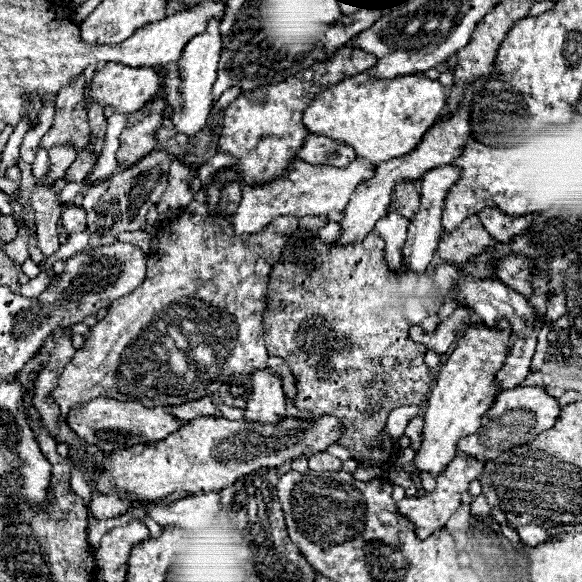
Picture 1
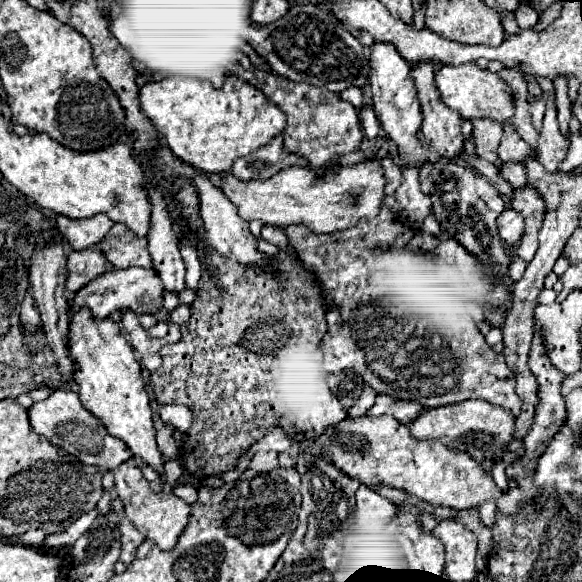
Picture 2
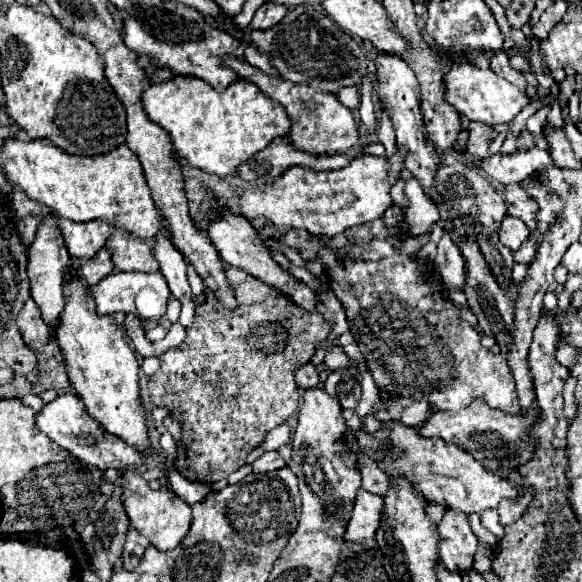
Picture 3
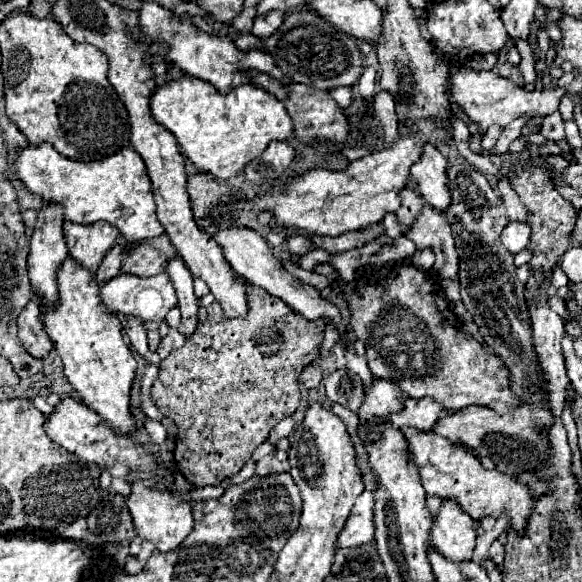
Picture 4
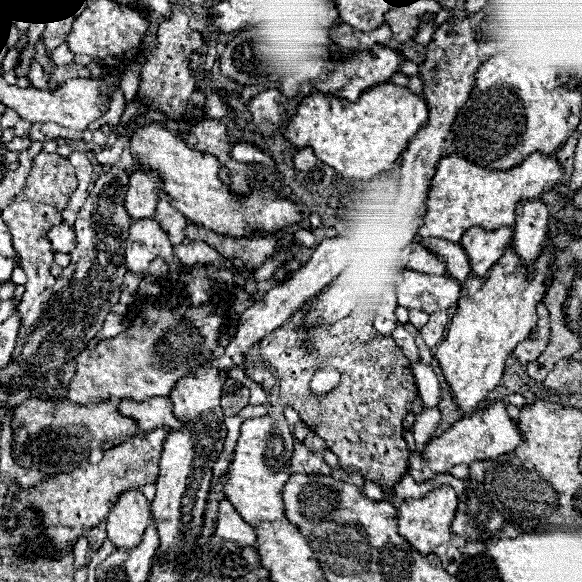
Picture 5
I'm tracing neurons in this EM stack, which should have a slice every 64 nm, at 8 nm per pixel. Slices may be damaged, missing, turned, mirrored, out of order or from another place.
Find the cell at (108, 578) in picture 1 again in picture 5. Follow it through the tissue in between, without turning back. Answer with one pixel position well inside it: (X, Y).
(130, 517)

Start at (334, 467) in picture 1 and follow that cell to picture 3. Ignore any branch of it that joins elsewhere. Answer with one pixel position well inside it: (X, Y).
(271, 461)

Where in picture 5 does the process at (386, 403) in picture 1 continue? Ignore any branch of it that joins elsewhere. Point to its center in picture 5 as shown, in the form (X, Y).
(362, 422)

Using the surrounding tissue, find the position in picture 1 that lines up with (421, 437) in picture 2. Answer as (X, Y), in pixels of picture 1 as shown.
(158, 437)

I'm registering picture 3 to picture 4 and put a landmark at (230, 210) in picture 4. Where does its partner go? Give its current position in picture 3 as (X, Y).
(230, 210)

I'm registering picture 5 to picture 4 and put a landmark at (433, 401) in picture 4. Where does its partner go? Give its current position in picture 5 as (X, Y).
(146, 399)

